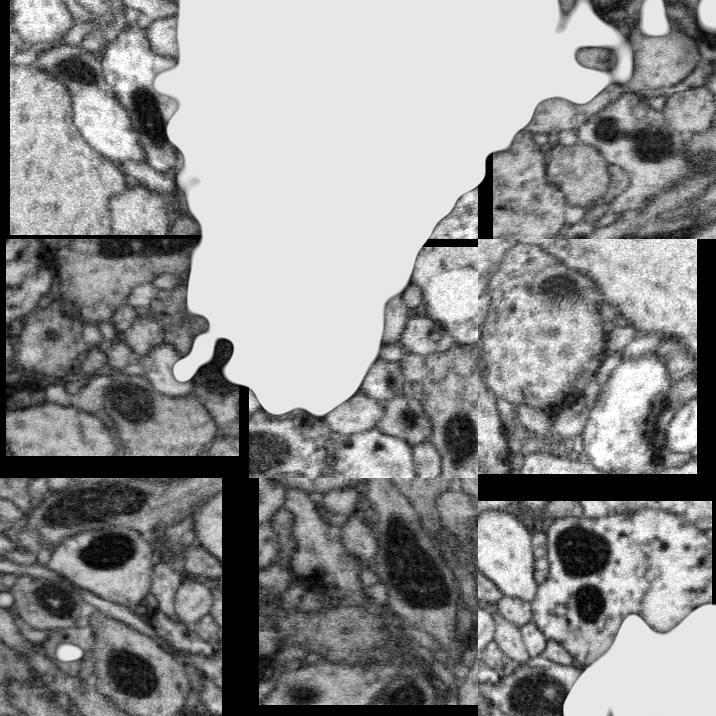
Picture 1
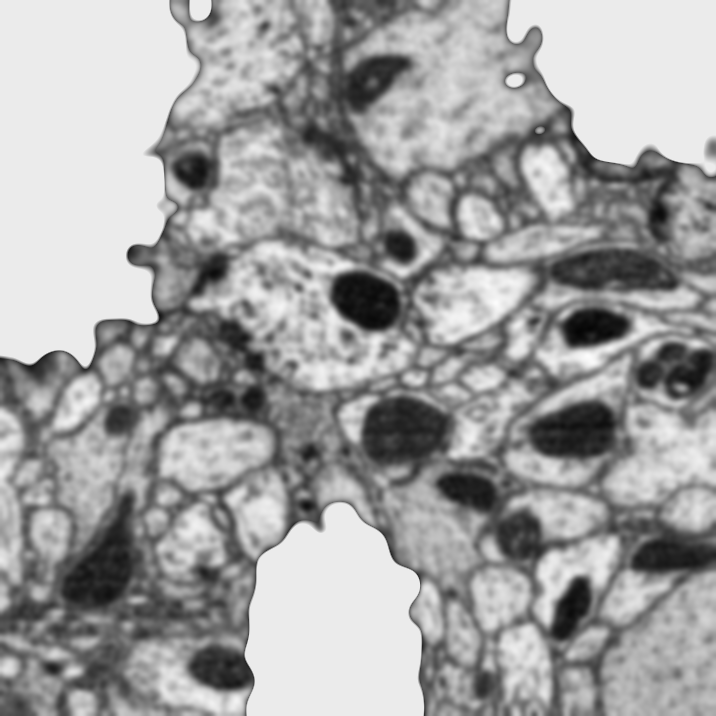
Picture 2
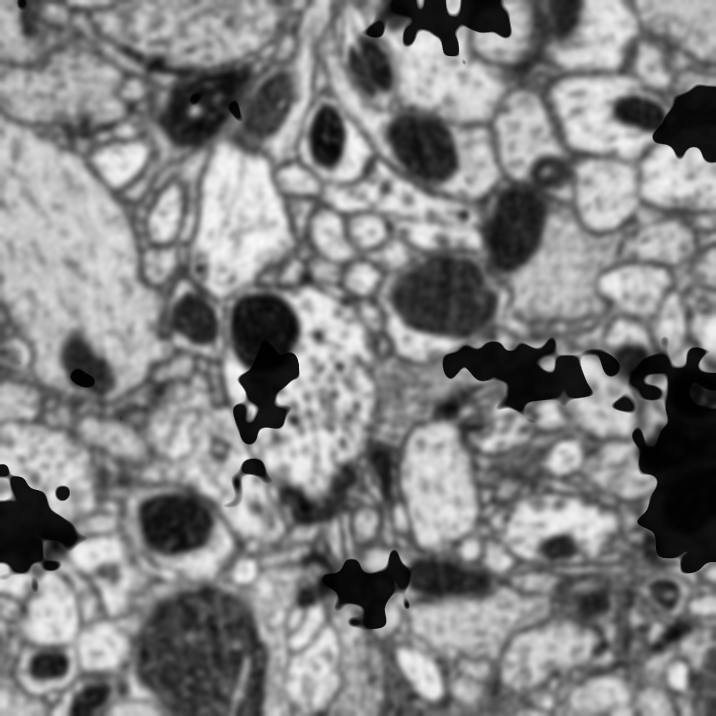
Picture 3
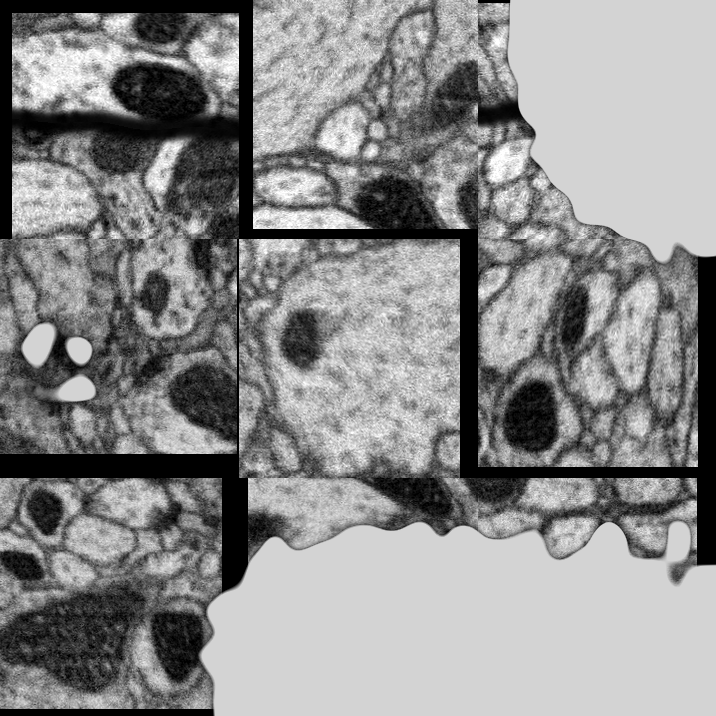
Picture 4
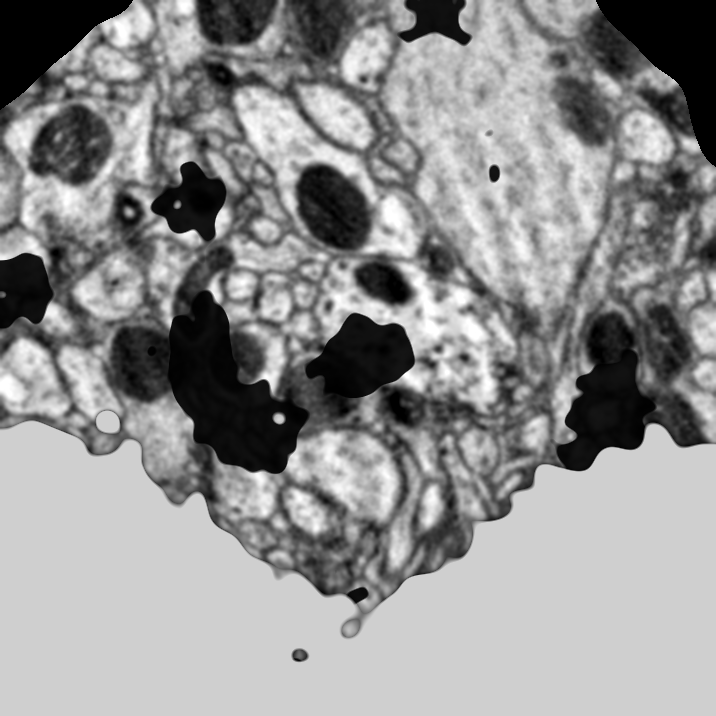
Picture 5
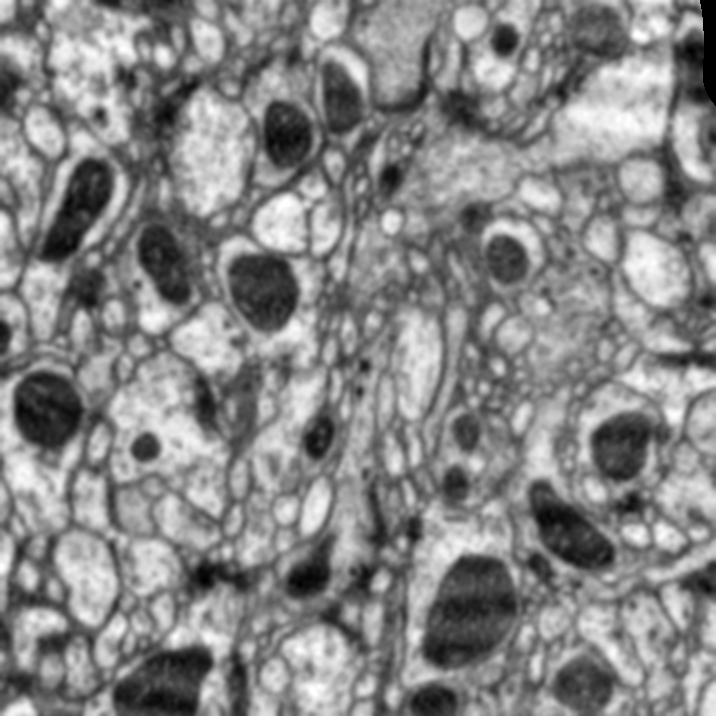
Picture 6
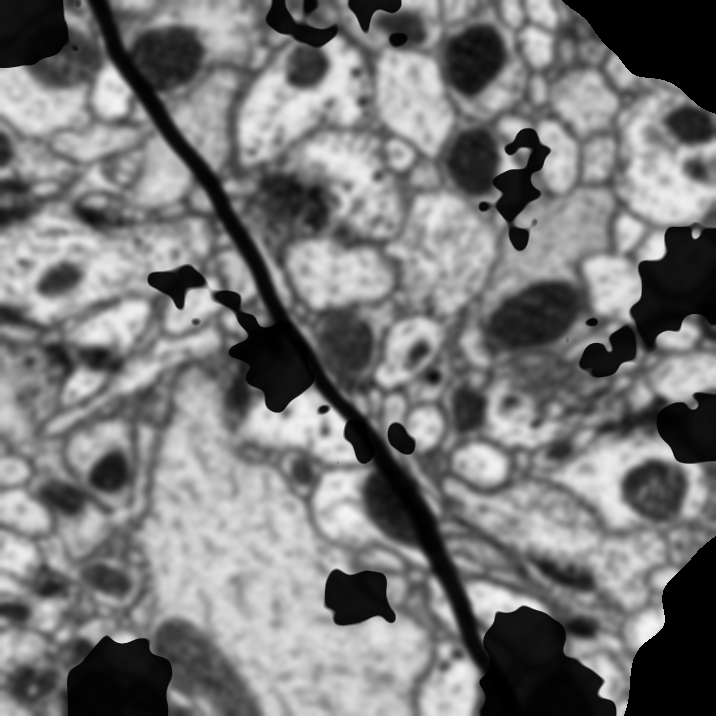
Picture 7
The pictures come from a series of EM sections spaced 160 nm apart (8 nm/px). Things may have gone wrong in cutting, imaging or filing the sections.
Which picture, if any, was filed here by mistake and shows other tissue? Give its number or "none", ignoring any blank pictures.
6

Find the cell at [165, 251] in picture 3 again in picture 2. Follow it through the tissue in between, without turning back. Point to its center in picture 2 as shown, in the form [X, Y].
[432, 200]

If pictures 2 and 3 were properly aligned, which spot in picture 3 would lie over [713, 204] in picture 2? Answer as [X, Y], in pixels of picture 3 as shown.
[186, 11]

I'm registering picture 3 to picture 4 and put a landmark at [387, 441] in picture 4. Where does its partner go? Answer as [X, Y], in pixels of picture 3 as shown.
[155, 321]

